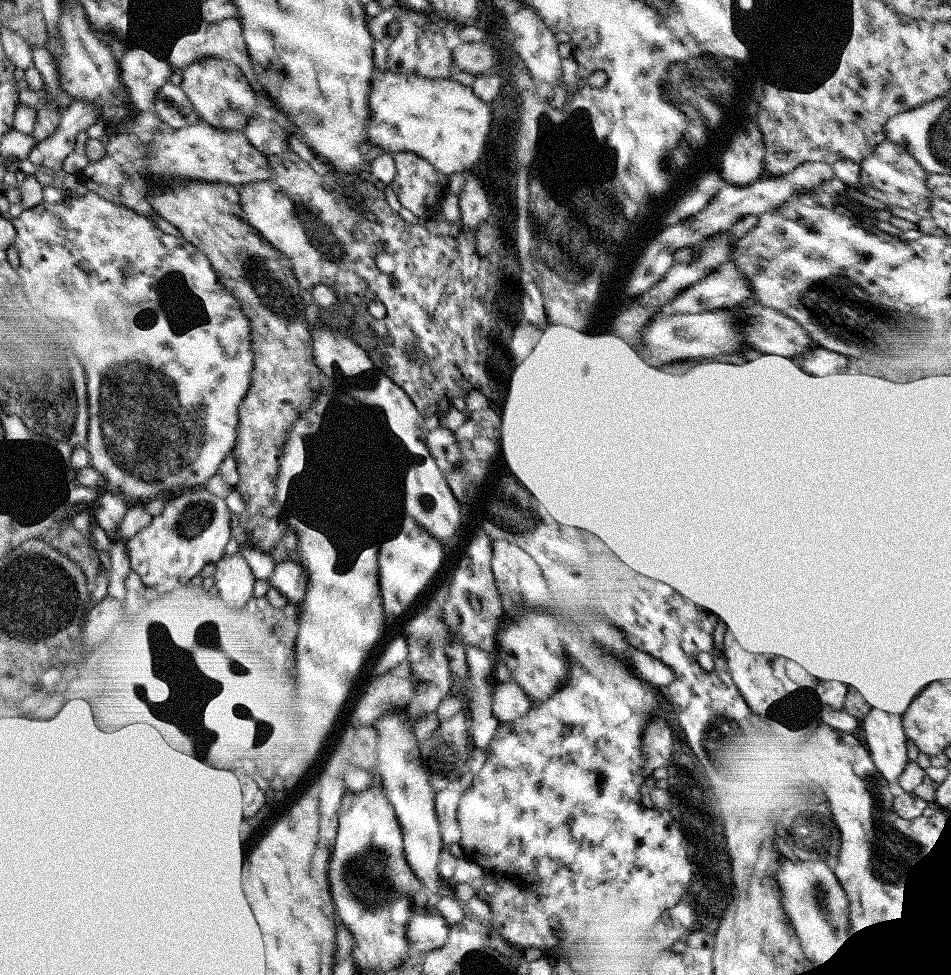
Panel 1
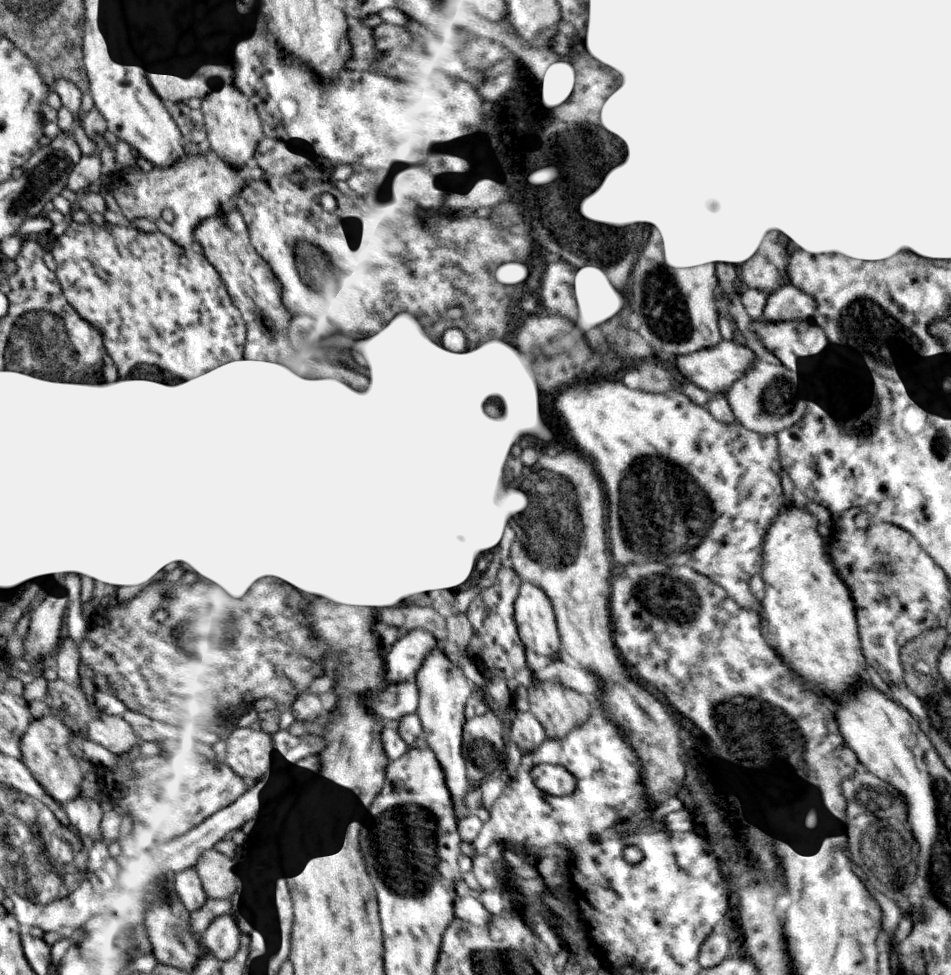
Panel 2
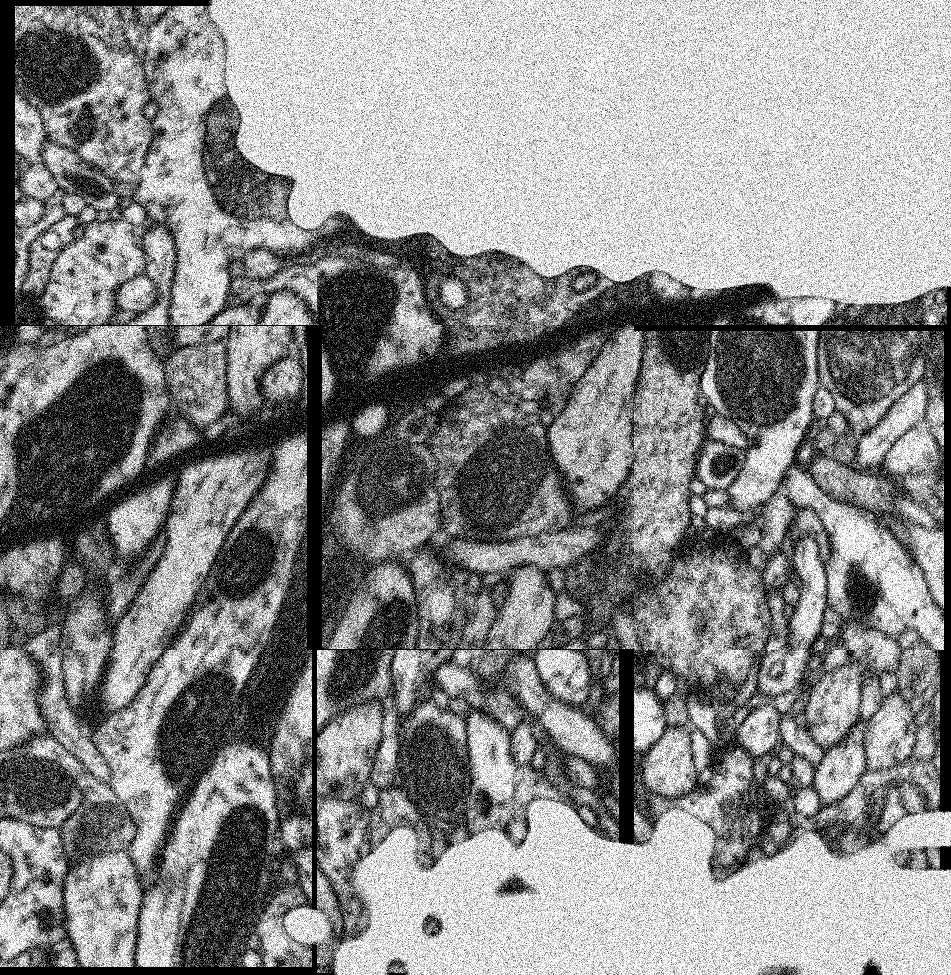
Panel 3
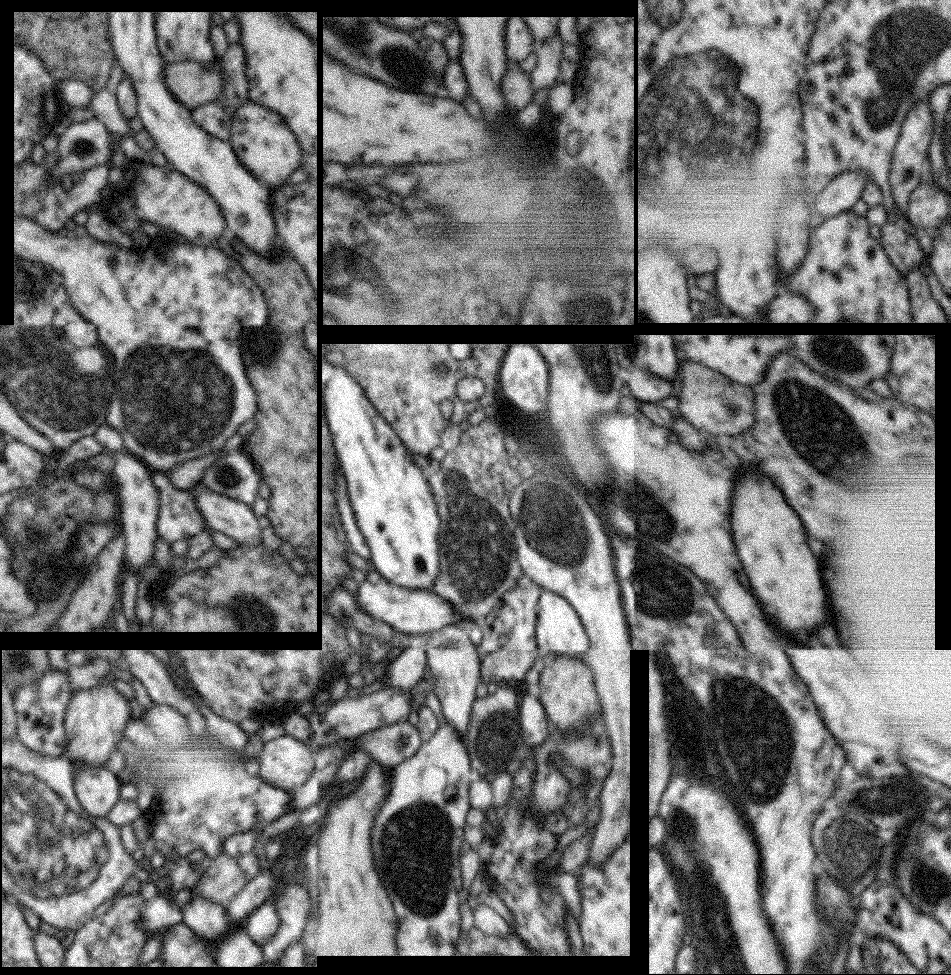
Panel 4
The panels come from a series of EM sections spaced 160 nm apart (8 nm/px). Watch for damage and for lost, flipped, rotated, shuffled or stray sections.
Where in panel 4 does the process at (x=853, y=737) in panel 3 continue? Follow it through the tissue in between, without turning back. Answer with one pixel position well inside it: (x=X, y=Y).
(x=98, y=792)

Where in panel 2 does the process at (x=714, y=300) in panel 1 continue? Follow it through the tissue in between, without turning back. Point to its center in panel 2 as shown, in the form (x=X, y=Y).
(x=787, y=303)

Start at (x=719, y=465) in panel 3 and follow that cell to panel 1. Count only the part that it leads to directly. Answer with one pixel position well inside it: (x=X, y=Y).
(x=192, y=532)

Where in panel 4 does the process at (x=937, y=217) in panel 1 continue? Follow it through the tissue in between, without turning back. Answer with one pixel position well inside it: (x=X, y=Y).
(x=945, y=260)

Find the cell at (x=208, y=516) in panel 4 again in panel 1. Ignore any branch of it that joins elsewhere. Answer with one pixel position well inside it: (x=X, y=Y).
(x=236, y=584)

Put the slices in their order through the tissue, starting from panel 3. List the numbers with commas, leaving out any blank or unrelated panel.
3, 4, 2, 1

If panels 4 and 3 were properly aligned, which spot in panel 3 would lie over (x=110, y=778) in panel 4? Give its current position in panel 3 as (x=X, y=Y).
(x=829, y=773)

